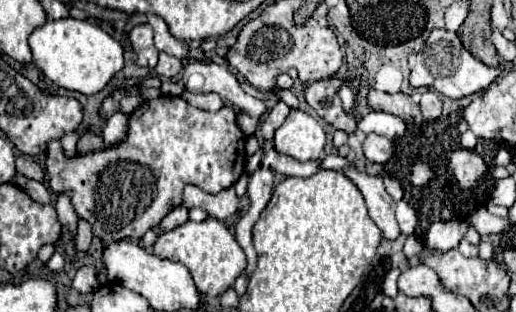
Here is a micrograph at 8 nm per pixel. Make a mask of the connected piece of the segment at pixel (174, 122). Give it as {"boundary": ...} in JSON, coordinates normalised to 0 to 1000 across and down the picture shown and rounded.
{"boundary":[[[310,308],[302,321],[275,327],[252,365],[248,429],[221,468],[171,494],[128,500],[116,449],[93,455],[85,481],[93,596],[109,628],[128,622],[140,641],[151,699],[167,705],[178,724],[182,756],[202,769],[202,782],[225,769],[267,776],[283,750],[283,737],[306,724],[310,705],[353,647],[353,603],[360,590],[388,596],[407,622],[446,603],[473,551],[473,462],[477,436],[461,410],[457,359],[450,346],[434,340],[422,359],[399,359],[368,340],[349,308]]]}

